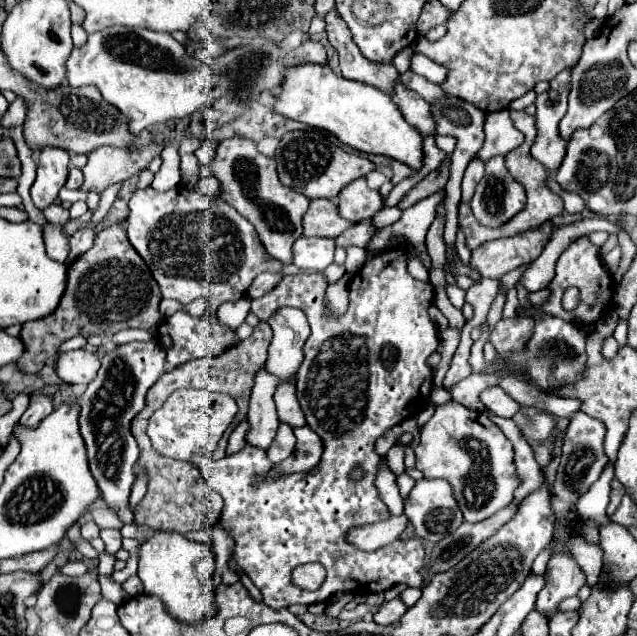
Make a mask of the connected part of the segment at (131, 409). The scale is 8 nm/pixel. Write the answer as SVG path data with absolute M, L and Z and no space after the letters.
M159 340L149 342L129 342L121 344L115 350L107 352L101 358L101 368L95 380L87 386L85 394L81 396L81 436L87 446L89 468L99 486L101 498L105 500L107 508L113 510L123 524L135 524L137 528L145 530L149 536L155 530L137 524L133 510L129 506L131 486L135 482L133 466L139 458L139 446L129 432L129 424L137 412L145 406L145 392L157 382L157 378L165 372L165 354Z

